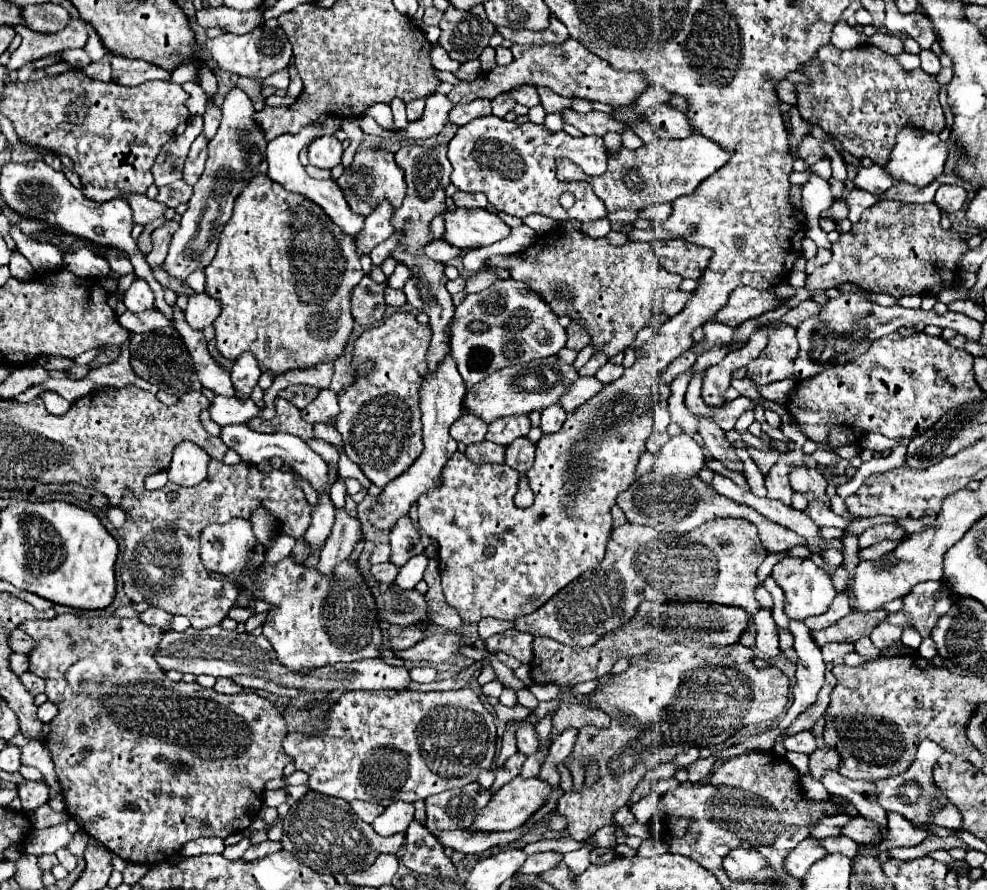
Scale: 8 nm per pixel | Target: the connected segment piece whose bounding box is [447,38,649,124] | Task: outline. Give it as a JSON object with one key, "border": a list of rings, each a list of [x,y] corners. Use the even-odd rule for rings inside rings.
{"border":[[[567,38],[561,44],[531,44],[531,46],[521,46],[513,44],[513,62],[501,68],[493,68],[491,72],[481,74],[473,82],[461,82],[455,86],[453,92],[449,92],[449,100],[455,104],[461,102],[473,102],[477,98],[489,98],[493,100],[495,96],[509,92],[517,86],[531,84],[531,86],[547,86],[555,94],[561,96],[579,96],[587,100],[599,100],[605,102],[613,108],[613,118],[621,124],[637,124],[645,120],[645,112],[637,112],[637,100],[639,96],[649,88],[649,82],[645,82],[645,76],[641,72],[625,72],[625,70],[615,70],[609,62],[587,50],[579,40]]]}

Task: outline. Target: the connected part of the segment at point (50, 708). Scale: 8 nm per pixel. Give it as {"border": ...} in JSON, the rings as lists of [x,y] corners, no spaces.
{"border":[[[47,700],[43,706],[39,706],[39,712],[37,712],[39,720],[45,722],[45,724],[51,722],[51,720],[55,718],[55,714],[57,714],[57,706],[55,706],[53,702],[49,702],[49,700]]]}

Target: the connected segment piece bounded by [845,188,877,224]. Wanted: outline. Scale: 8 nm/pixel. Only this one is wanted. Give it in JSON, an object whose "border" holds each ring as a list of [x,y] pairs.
{"border":[[[853,188],[853,190],[849,192],[849,196],[845,198],[845,202],[847,202],[847,206],[849,206],[849,220],[855,224],[855,222],[861,218],[863,210],[869,208],[869,206],[873,206],[873,204],[877,202],[877,198],[875,198],[873,194],[869,194],[869,192],[863,192],[863,190]]]}

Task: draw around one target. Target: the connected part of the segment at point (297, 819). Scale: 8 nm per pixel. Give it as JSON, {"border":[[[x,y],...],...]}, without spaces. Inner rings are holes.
{"border":[[[311,790],[289,808],[283,822],[281,844],[285,850],[293,852],[293,856],[297,856],[305,866],[317,872],[351,874],[369,866],[377,858],[377,854],[397,852],[403,840],[403,832],[393,836],[379,836],[371,824],[357,818],[349,802],[341,798],[329,798]]]}

